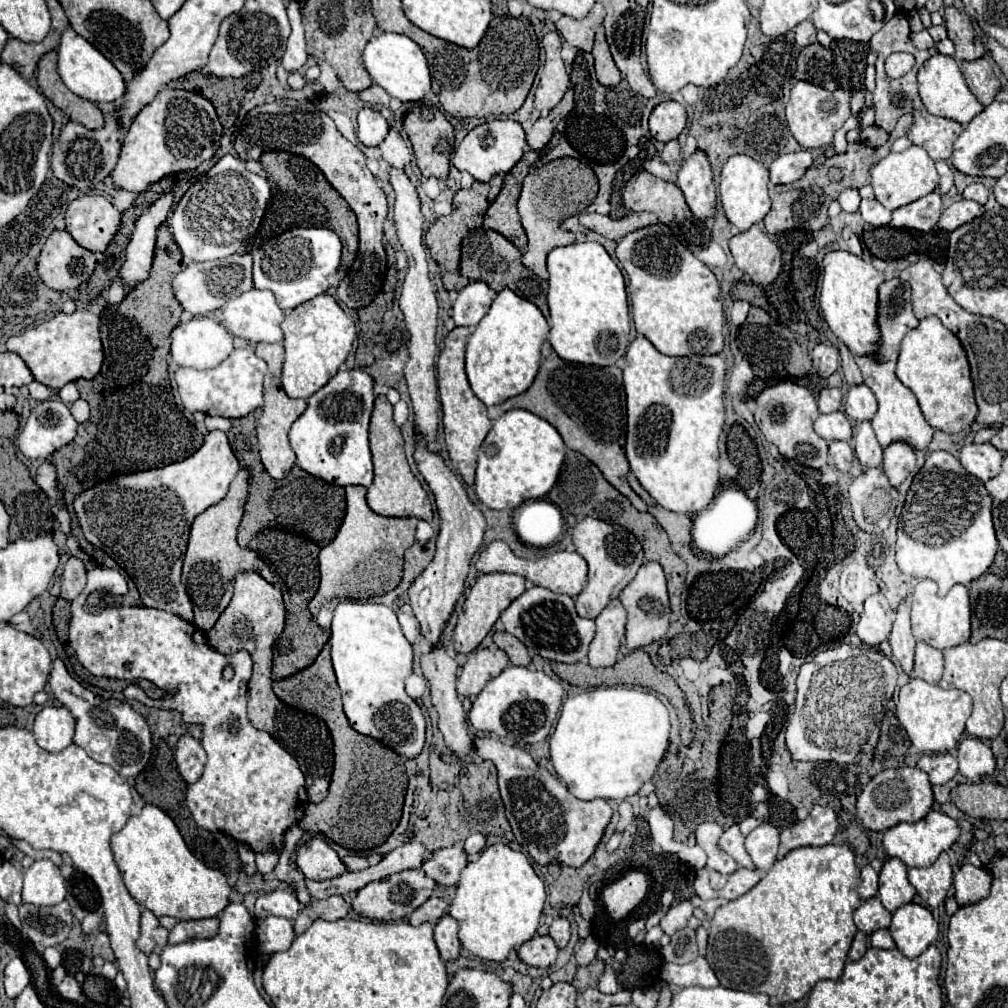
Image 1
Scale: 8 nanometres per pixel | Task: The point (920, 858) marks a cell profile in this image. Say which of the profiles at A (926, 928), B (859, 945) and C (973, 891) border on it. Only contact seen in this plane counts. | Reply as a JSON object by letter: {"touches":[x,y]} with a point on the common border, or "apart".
{"A":"apart","B":"apart","C":"apart"}

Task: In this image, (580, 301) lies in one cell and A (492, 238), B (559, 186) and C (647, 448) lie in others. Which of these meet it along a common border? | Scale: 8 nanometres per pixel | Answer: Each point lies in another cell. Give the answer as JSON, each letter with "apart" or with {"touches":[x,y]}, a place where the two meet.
{"A":{"touches":[546,294]},"B":{"touches":[549,253]},"C":{"touches":[626,348]}}

